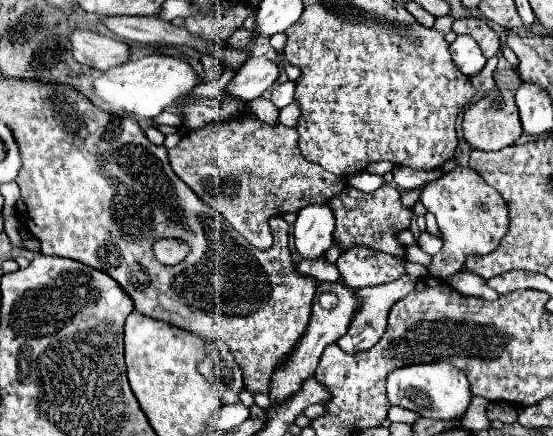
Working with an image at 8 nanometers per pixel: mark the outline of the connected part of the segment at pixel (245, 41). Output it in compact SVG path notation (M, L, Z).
M243 27L238 28L226 43L235 48L246 48L250 43L254 42L256 37L252 31L246 30Z

